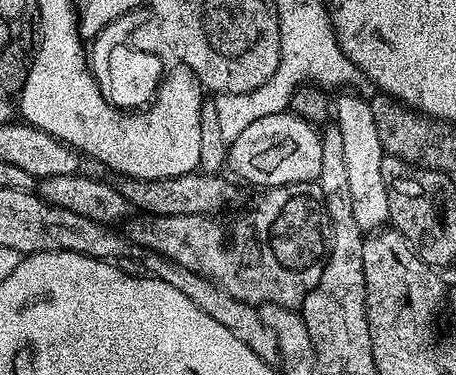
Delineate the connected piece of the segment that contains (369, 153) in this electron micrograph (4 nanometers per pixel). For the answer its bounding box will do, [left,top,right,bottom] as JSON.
[335,91,389,235]

